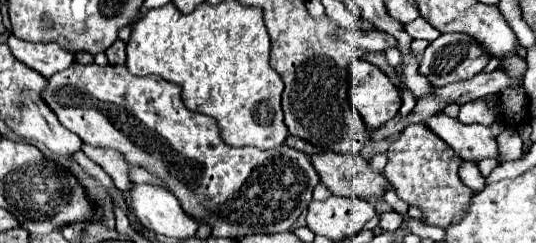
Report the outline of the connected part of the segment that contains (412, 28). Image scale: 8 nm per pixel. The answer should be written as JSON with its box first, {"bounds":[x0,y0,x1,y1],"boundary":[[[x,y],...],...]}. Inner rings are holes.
{"bounds":[405,17,441,41],"boundary":[[[423,17],[411,21],[409,25],[405,25],[405,29],[407,29],[407,33],[409,33],[413,39],[429,39],[429,41],[433,41],[437,35],[441,35],[441,33],[439,33],[437,29],[433,29]]]}

